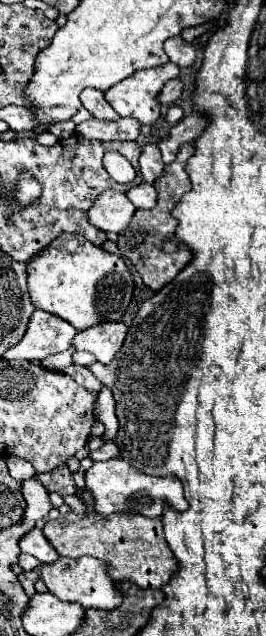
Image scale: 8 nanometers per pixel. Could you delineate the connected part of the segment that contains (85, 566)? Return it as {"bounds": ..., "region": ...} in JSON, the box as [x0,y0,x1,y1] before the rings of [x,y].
{"bounds":[41,558,121,610],"region":[[[59,558],[51,564],[41,564],[41,580],[45,582],[47,590],[55,594],[63,602],[77,602],[85,610],[87,608],[101,608],[101,610],[113,610],[121,604],[121,594],[115,588],[115,582],[107,576],[105,564],[97,562],[95,558]]]}

